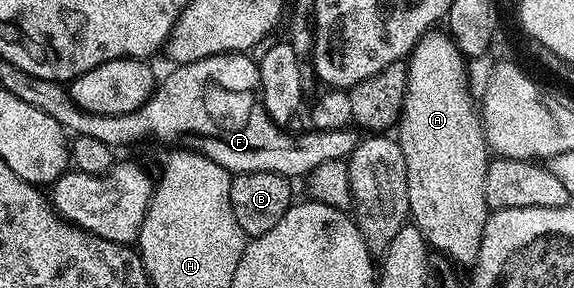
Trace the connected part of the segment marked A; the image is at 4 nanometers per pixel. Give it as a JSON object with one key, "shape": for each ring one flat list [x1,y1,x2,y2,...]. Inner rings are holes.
{"shape":[[437,32,423,34,407,58,409,78,405,88,405,102,401,105,399,124,395,129,395,138,401,145,403,159,406,160,407,195,410,197,409,217,412,224,420,229,426,242,440,256,449,258,458,266,472,267,479,255,485,219,491,212,485,203,483,191,491,150,485,142,485,126,481,124,481,114,475,108,475,97,473,101,472,95,469,94,466,58,448,32]]}

